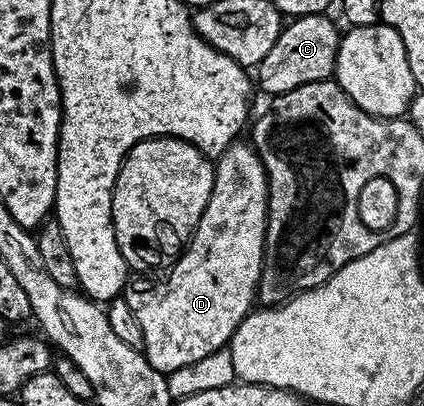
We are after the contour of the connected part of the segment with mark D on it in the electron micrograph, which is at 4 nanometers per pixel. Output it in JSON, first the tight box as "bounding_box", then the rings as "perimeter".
{"bounding_box":[125,143,267,374],"perimeter":[[[236,143],[230,145],[217,159],[215,165],[215,182],[213,183],[212,194],[209,195],[208,206],[205,207],[204,214],[201,215],[199,225],[194,231],[194,236],[188,242],[179,260],[170,267],[168,277],[163,282],[150,281],[150,276],[135,275],[130,278],[129,284],[125,289],[125,296],[129,307],[137,315],[137,323],[141,323],[141,335],[143,336],[142,354],[146,357],[149,364],[161,374],[177,371],[177,367],[185,367],[189,363],[197,363],[197,359],[205,359],[213,351],[224,348],[234,338],[235,329],[252,312],[253,306],[257,301],[257,290],[259,280],[263,274],[263,252],[267,249],[267,172],[257,155],[255,146],[250,143]]]}

